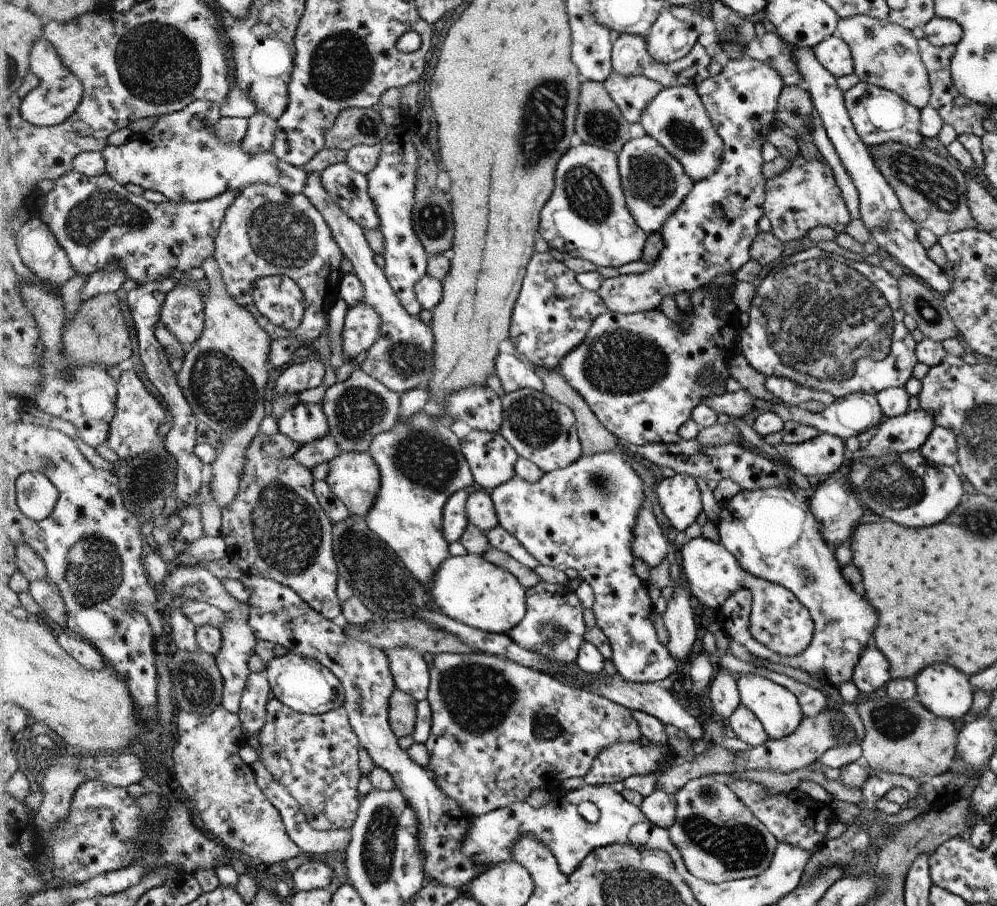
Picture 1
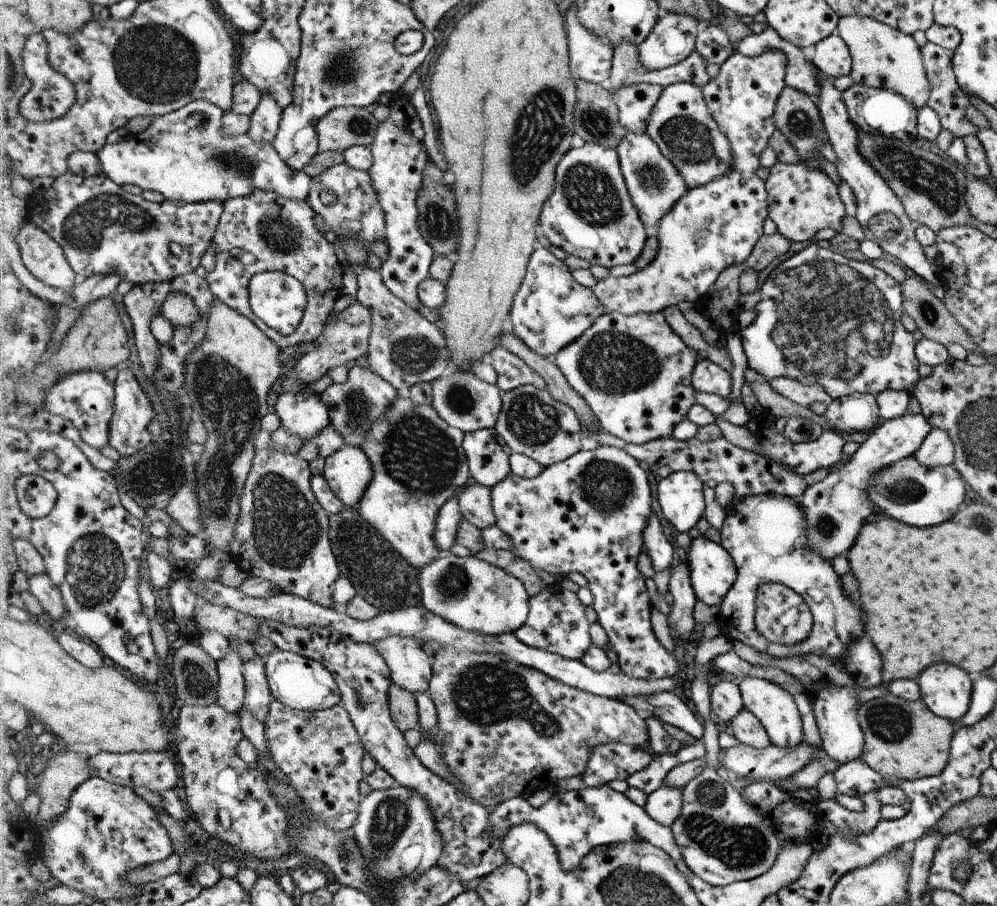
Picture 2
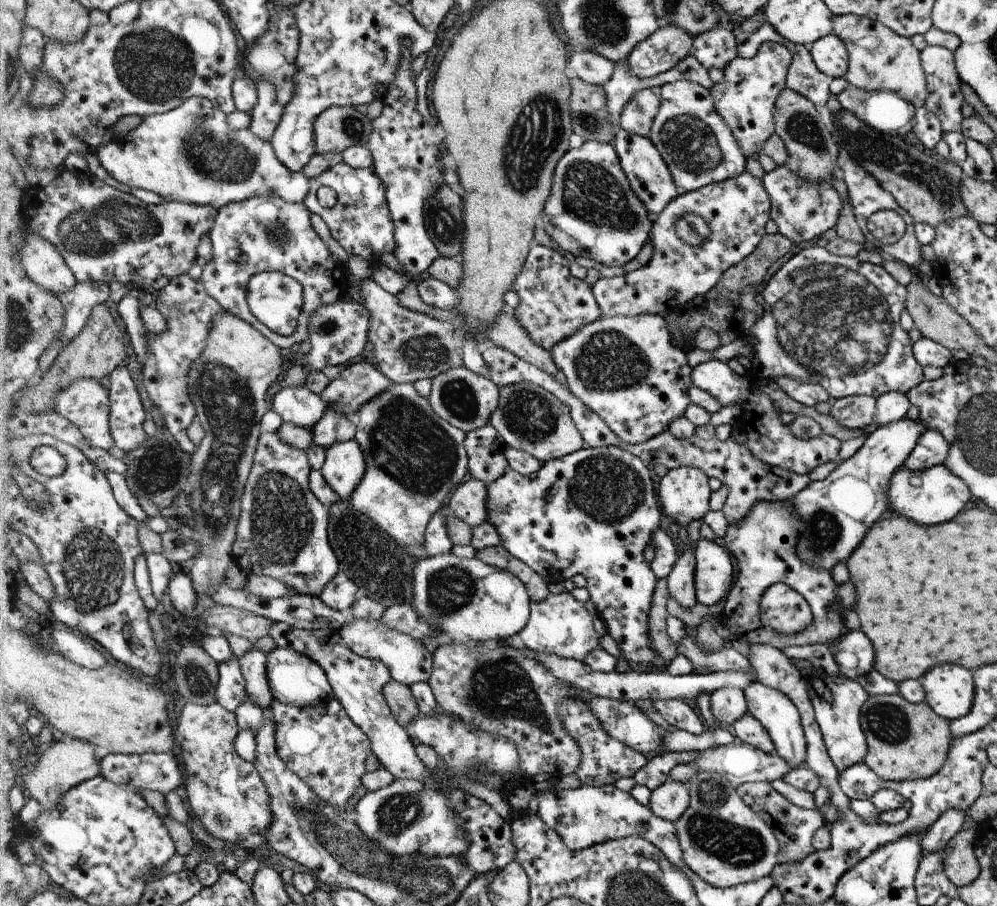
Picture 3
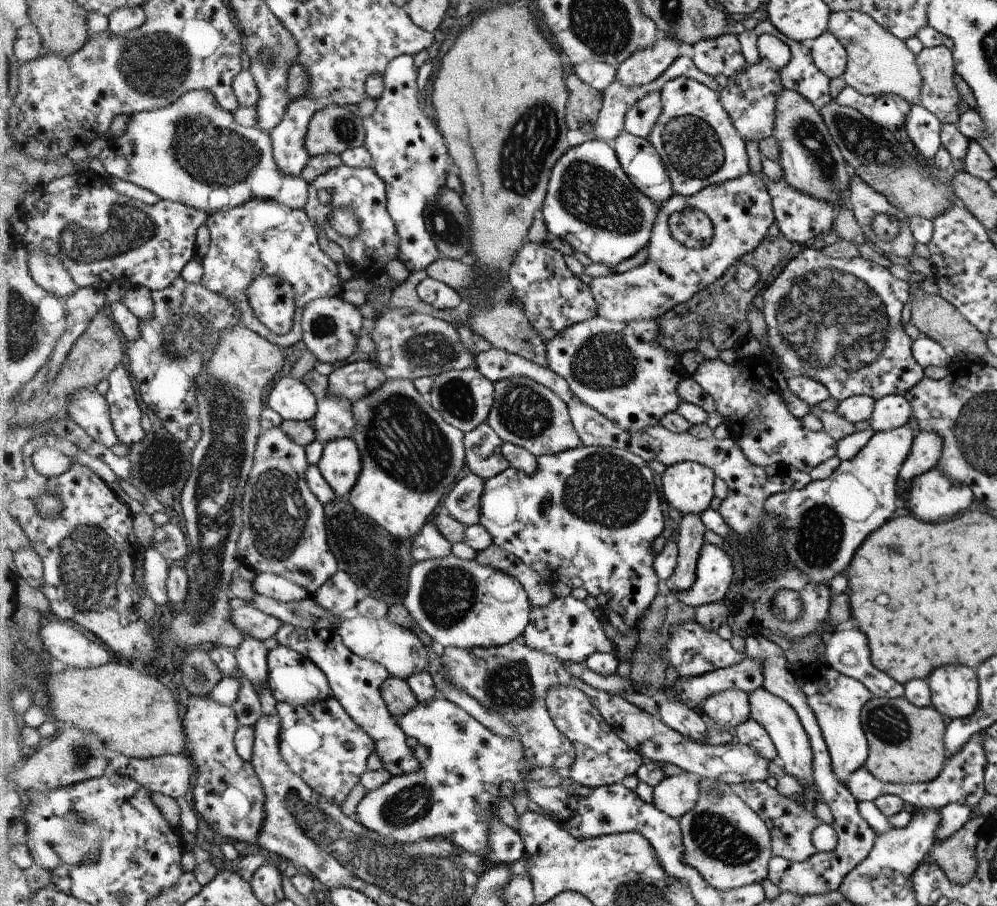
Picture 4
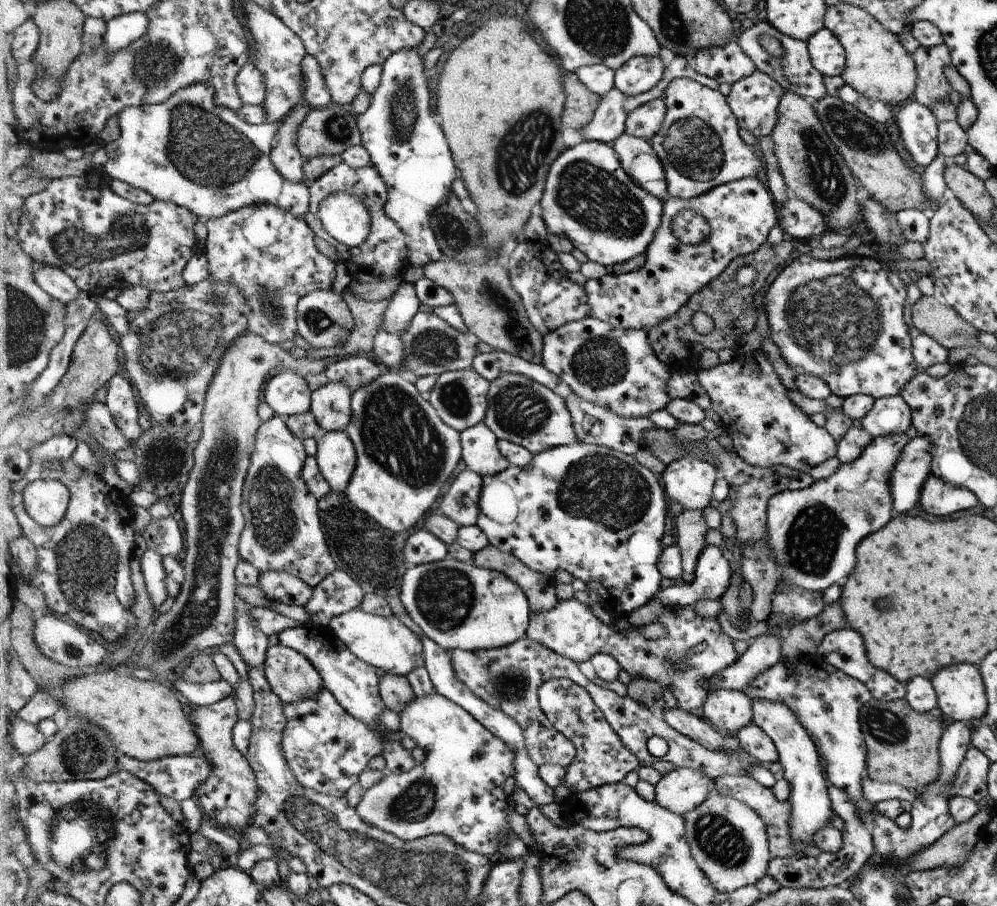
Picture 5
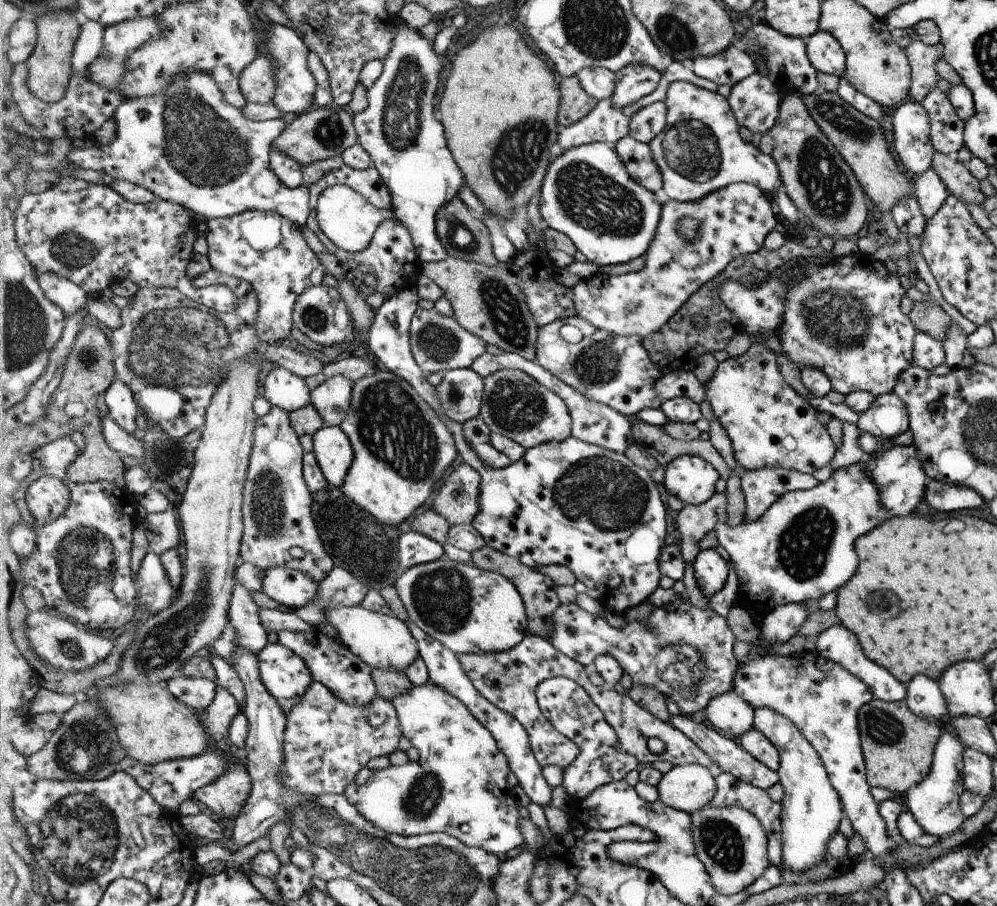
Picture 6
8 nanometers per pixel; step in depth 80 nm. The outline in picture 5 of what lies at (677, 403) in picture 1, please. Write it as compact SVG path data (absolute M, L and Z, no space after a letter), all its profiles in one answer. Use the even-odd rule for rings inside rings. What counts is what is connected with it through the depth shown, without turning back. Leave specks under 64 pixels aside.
M584 317L581 321L570 321L545 334L542 358L542 364L550 372L556 373L579 397L610 409L625 419L649 417L656 411L667 410L671 404L672 398L667 388L674 371L658 358L646 329L617 329L609 322Z

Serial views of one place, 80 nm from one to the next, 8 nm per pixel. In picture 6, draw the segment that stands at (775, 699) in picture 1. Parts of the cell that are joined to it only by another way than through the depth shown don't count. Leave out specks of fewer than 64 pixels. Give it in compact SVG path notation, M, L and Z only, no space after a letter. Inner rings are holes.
M756 708L754 715L754 728L772 742L779 755L777 774L784 790L780 814L781 865L784 870L806 874L806 870L818 868L828 854L826 844L839 831L840 821L845 818L842 799L832 787L826 764L819 758L819 752L800 734L793 722L770 708Z

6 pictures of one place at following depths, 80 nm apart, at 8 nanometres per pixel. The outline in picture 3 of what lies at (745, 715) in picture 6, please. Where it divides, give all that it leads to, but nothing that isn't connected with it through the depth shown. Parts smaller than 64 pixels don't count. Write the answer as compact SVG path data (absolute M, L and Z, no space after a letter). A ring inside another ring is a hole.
M722 687L711 694L711 711L716 723L733 724L747 710L744 691L738 687Z

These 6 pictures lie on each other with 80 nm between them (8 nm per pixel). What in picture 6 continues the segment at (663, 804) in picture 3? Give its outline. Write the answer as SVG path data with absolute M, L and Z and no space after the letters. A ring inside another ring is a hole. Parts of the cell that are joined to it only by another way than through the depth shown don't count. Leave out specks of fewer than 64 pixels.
M691 763L676 765L662 775L656 788L666 806L692 815L715 798L716 780L707 767Z

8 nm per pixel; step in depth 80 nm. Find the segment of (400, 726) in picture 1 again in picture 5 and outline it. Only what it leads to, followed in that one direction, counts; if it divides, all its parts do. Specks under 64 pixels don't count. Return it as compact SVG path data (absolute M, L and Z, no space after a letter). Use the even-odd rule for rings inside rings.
M386 673L382 678L379 693L383 697L386 708L400 714L415 698L414 691L407 677Z

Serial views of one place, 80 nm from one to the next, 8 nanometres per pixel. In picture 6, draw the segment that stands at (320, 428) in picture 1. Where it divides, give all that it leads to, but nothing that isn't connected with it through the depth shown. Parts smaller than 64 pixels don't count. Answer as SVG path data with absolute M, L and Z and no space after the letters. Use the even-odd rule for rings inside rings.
M273 366L264 378L264 394L271 406L292 412L311 404L311 392L304 379L292 371Z

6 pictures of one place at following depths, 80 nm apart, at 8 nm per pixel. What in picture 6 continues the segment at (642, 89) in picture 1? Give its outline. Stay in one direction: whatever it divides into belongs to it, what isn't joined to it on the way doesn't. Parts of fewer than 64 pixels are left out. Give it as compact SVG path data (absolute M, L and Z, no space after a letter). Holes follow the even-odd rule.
M656 102L640 110L631 120L630 134L635 140L649 144L666 126L665 102Z

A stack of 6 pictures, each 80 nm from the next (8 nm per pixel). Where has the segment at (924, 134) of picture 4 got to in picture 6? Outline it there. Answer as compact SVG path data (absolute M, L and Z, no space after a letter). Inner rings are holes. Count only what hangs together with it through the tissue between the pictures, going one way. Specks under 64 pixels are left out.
M906 102L892 114L894 145L900 162L913 177L931 168L935 148L931 144L928 114L920 103Z

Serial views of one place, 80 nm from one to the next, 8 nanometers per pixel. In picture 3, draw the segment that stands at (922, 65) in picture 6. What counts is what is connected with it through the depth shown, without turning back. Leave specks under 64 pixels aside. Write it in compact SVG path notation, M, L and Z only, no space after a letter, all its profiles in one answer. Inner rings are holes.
M927 45L920 51L920 54L922 55L923 69L927 75L928 96L925 107L938 117L944 133L952 131L960 133L964 119L961 108L965 98L960 88L961 80L955 67L953 52L946 47Z

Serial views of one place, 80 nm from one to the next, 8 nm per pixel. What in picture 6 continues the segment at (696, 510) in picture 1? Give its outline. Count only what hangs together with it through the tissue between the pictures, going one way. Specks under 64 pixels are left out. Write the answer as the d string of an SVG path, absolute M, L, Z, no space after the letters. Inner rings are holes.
M697 455L678 456L665 467L665 480L663 486L668 488L668 493L684 502L684 505L697 506L707 502L715 494L715 485L719 480L719 472L708 463L706 459Z

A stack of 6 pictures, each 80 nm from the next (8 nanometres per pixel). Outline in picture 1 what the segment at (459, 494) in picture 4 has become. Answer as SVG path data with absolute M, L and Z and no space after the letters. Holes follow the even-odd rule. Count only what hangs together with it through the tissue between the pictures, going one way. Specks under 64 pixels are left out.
M480 488L470 489L466 514L469 522L485 533L500 524L490 492Z

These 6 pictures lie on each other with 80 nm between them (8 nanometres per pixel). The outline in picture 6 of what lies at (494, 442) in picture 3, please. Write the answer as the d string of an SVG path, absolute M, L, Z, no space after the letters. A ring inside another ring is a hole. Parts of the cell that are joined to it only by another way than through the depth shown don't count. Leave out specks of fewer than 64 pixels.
M472 418L462 425L464 428L464 436L470 442L470 448L476 452L476 456L480 460L484 460L486 464L490 464L492 468L505 468L510 466L512 460L501 454L492 444L489 437L491 433L482 421L482 418Z

